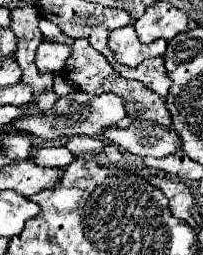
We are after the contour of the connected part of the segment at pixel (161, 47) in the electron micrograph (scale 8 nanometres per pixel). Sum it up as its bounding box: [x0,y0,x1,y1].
[110,26,166,66]

